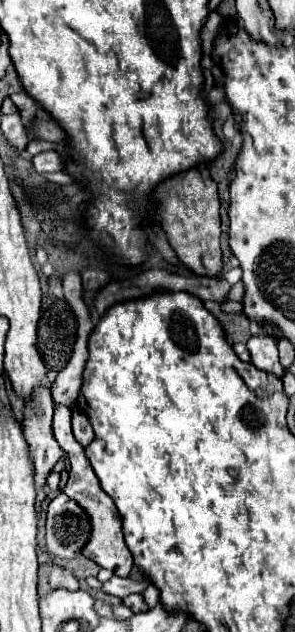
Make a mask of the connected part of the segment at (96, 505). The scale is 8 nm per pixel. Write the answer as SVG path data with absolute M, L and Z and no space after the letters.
M54 405L54 437L58 441L58 445L64 449L64 453L68 455L70 459L70 479L64 487L64 493L78 501L78 505L88 513L90 517L90 539L88 543L84 545L82 553L92 559L94 563L98 563L100 567L104 569L110 569L114 571L114 575L118 577L130 577L132 573L132 567L134 567L134 559L132 559L132 553L128 551L126 543L124 543L124 533L122 533L122 519L120 519L120 513L118 509L114 507L114 501L110 499L110 495L100 487L100 481L92 469L92 465L88 463L86 455L84 455L84 449L80 447L80 443L74 439L72 435L72 410L66 405Z

